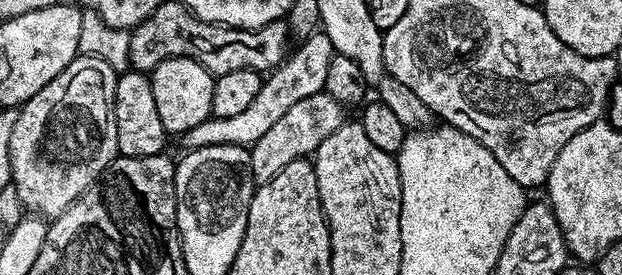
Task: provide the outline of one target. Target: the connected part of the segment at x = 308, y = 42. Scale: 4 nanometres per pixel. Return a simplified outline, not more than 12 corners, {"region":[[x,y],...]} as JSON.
{"region":[[322,30],[299,41],[231,118],[183,133],[191,150],[251,146],[290,110],[324,91],[336,55]]}

